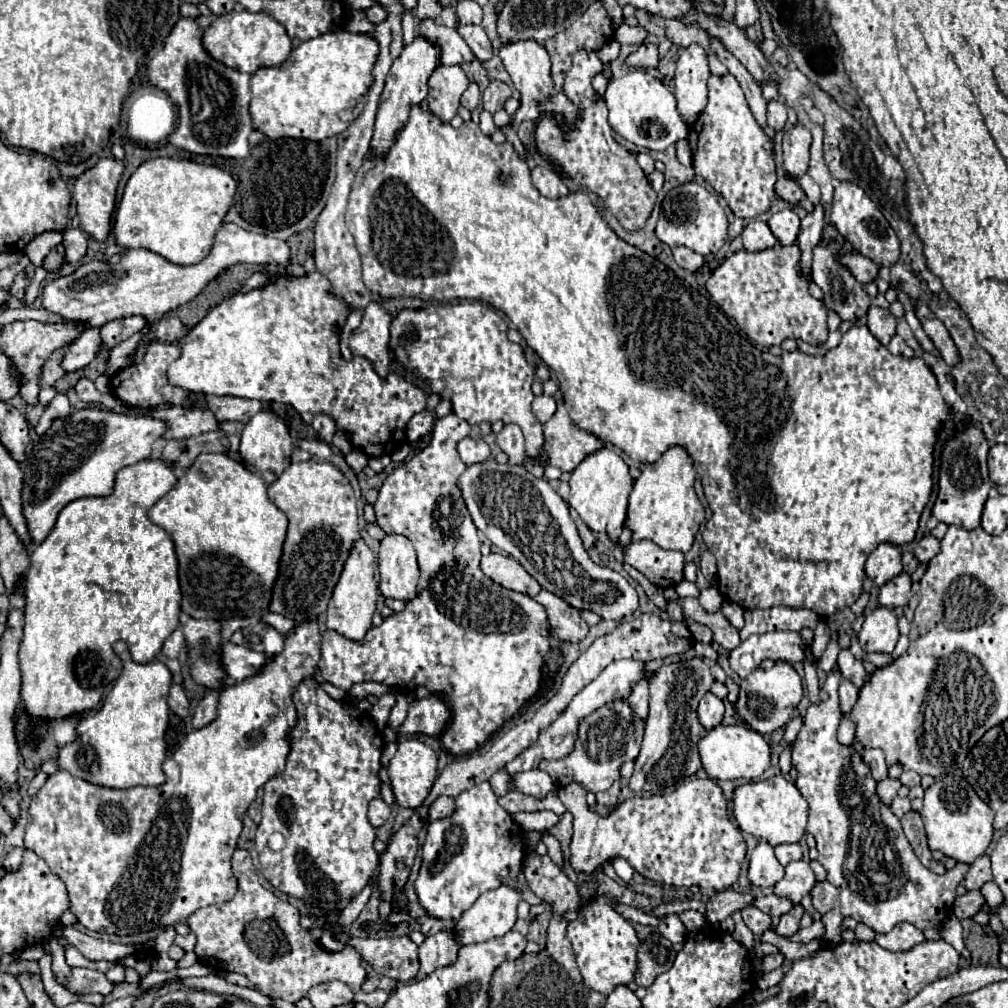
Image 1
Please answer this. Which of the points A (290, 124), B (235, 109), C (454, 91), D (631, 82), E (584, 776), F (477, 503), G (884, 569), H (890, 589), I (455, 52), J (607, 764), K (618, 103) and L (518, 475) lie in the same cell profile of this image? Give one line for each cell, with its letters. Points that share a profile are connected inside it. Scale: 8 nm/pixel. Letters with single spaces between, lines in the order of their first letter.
A
B
C
D K
E J
F L
G
H
I

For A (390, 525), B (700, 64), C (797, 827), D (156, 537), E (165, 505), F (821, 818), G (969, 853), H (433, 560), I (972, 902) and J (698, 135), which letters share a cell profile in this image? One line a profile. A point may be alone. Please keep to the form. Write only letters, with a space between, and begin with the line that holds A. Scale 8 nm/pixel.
A H
B
C
D
E
F
G
I
J

